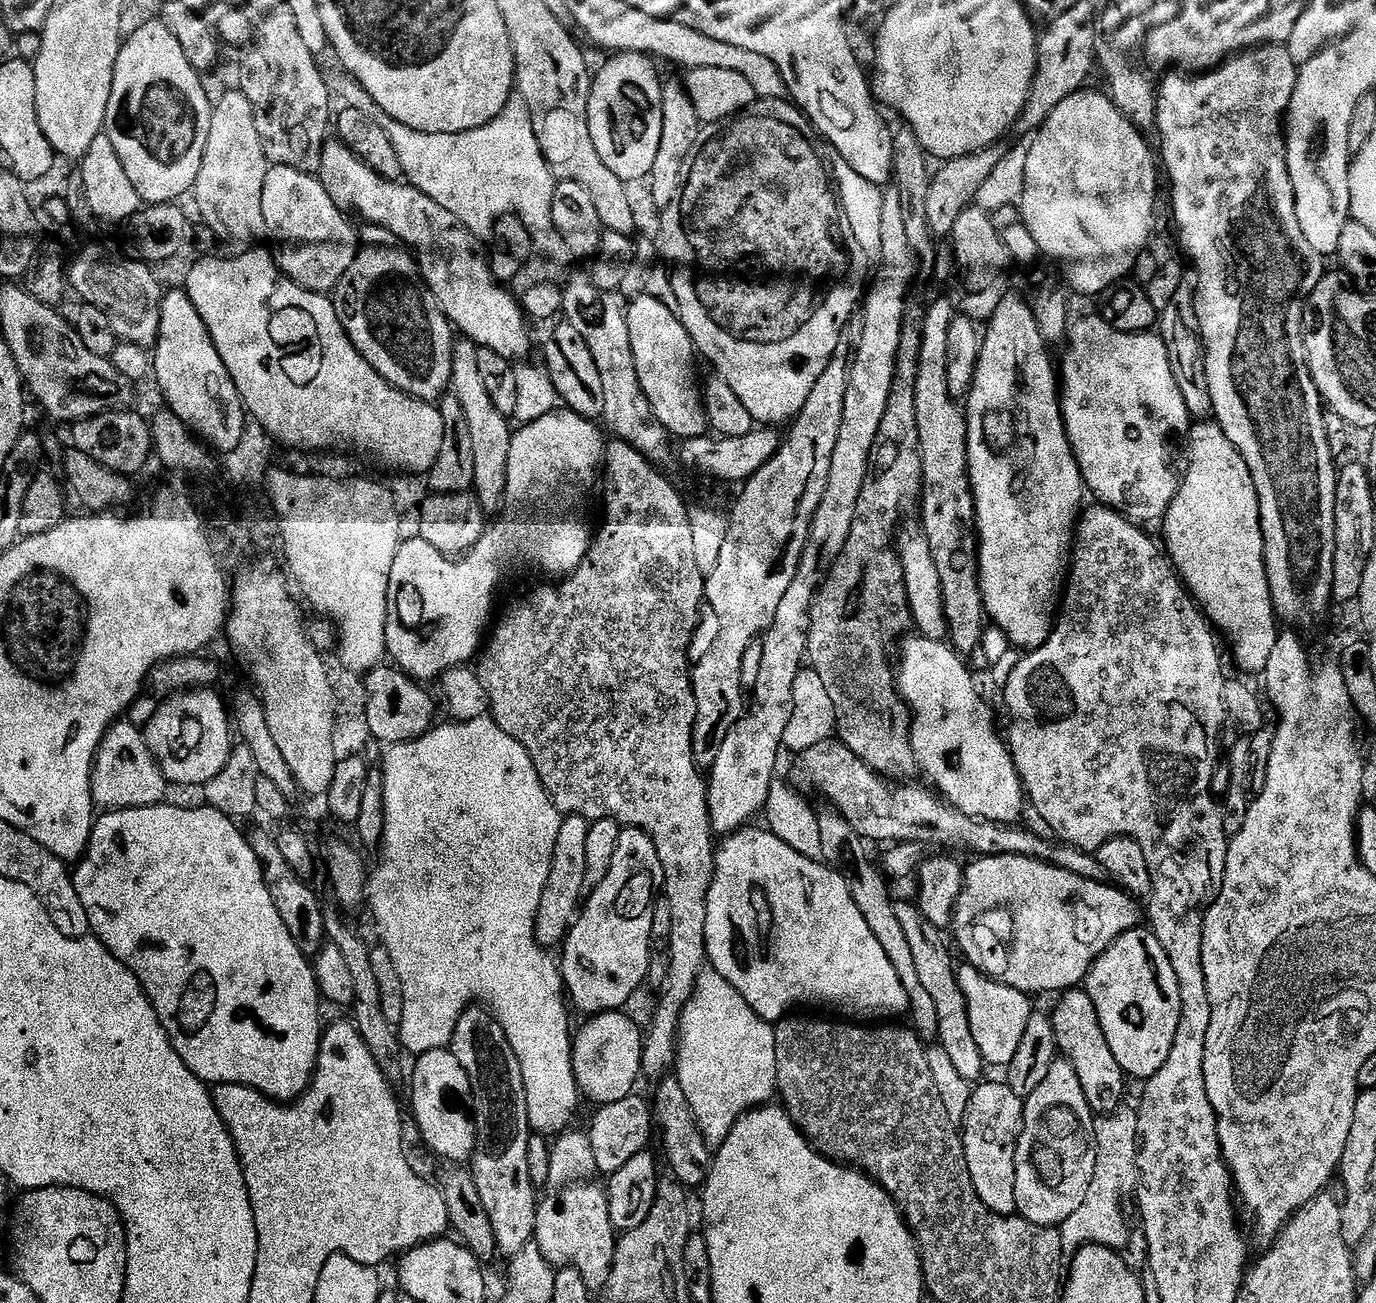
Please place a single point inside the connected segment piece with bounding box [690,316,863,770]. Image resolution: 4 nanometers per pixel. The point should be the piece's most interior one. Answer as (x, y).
(769, 525)

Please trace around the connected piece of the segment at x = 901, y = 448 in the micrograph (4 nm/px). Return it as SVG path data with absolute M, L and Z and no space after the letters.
M915 306L909 307L906 312L896 359L896 377L892 380L890 402L886 402L886 414L878 430L876 445L872 447L870 475L868 481L862 486L862 494L858 498L856 517L854 524L850 526L850 538L846 538L846 546L842 554L838 554L834 566L828 572L828 577L824 579L824 584L816 592L812 603L806 653L807 663L816 671L818 678L822 678L826 691L834 701L835 735L843 744L850 746L850 750L854 750L854 754L858 754L858 758L862 758L866 766L870 766L880 776L893 782L911 781L915 777L912 775L917 775L918 772L912 745L912 711L908 709L906 701L900 697L900 689L896 686L894 664L893 661L888 661L888 643L896 639L899 641L913 627L904 571L900 565L900 554L894 547L894 541L901 527L900 519L917 511L924 491L918 422L914 410L916 397L914 386L918 374L918 354L922 346L921 316L921 309L918 310Z

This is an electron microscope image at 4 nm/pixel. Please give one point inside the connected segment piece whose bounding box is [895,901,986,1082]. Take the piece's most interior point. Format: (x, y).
(930, 952)

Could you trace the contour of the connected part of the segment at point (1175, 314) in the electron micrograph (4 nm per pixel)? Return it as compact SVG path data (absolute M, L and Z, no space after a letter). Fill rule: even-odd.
M1185 271L1178 292L1170 306L1158 316L1158 335L1164 339L1166 354L1170 354L1170 370L1174 370L1174 382L1178 382L1178 390L1186 402L1189 417L1196 422L1204 422L1212 416L1212 399L1210 398L1210 382L1206 378L1206 358L1204 357L1204 339L1198 326L1198 312L1196 310L1196 272Z

